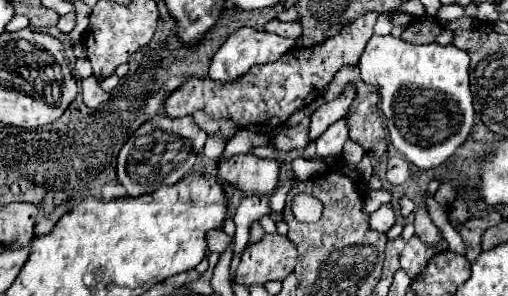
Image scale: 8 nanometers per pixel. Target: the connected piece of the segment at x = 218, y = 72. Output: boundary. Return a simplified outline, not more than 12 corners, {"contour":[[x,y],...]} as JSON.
{"contour":[[240,27],[216,51],[210,77],[234,81],[272,63],[294,39]]}

